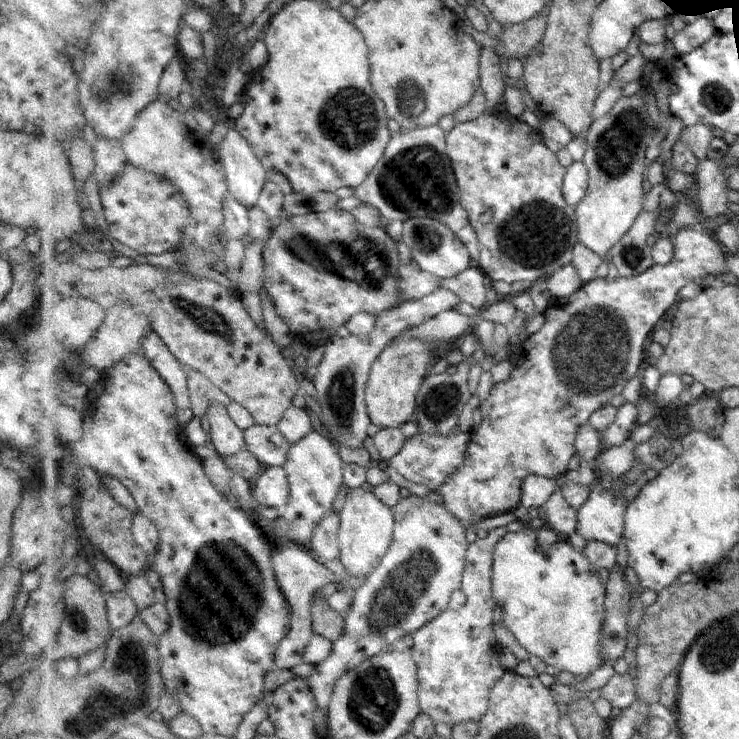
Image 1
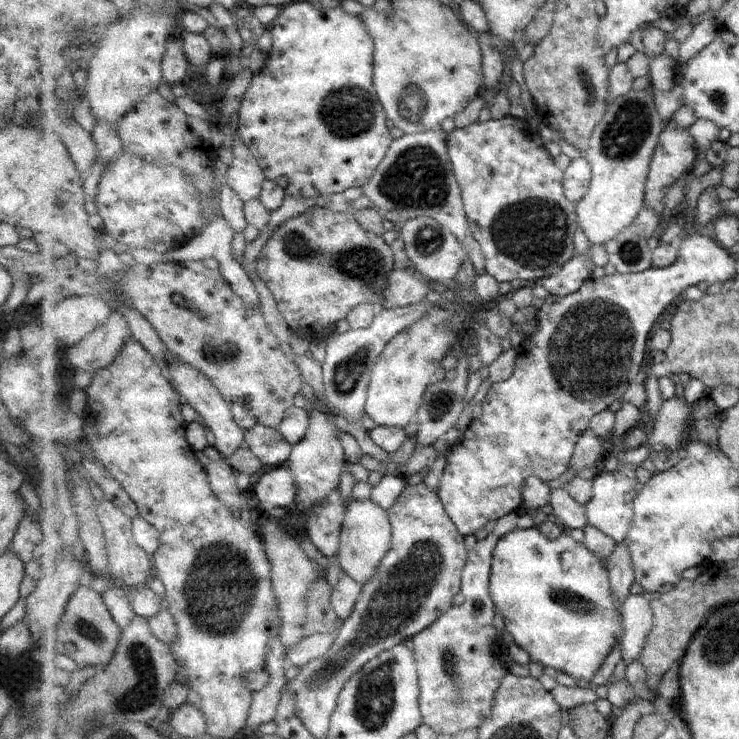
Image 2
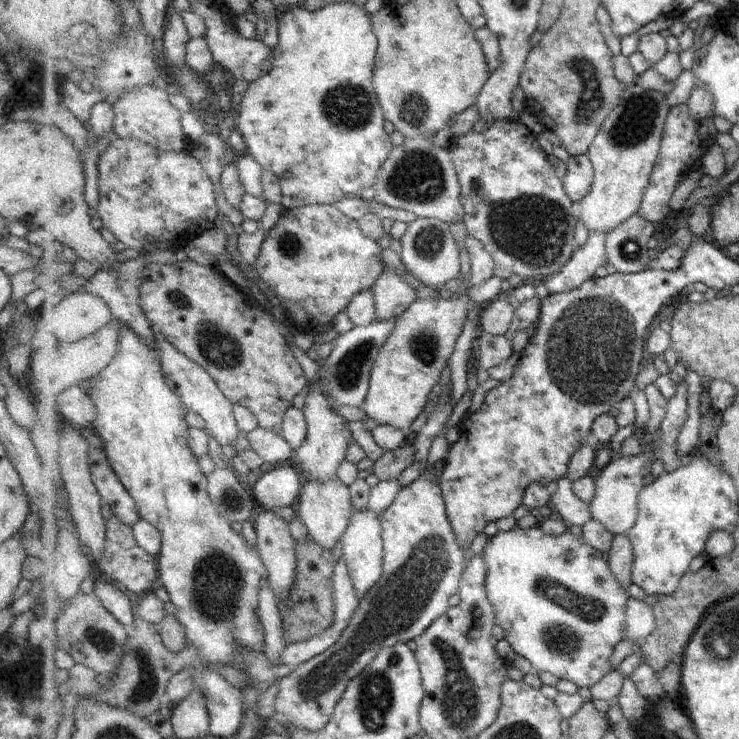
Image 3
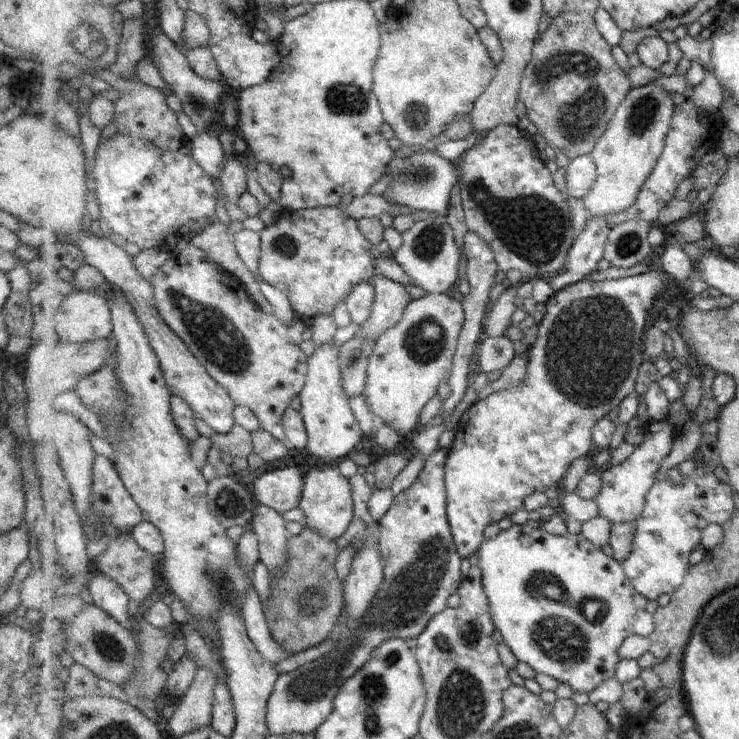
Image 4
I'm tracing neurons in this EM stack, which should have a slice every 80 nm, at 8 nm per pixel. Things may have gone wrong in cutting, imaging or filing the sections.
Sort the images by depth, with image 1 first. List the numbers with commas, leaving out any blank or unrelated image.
1, 2, 3, 4

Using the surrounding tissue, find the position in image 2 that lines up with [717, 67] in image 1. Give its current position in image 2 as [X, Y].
[717, 67]

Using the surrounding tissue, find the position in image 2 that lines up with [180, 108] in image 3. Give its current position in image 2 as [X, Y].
[180, 108]

